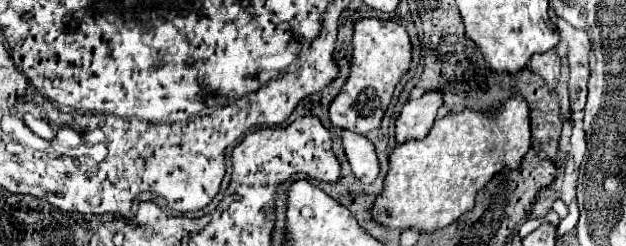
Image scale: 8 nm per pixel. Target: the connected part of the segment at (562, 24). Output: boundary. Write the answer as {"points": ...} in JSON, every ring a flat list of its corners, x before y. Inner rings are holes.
{"points":[[556,20,560,38,568,46,568,64,570,64,570,110,582,110,586,104,588,94,588,52,590,52,590,40,588,34,582,30,576,30,566,20]]}

